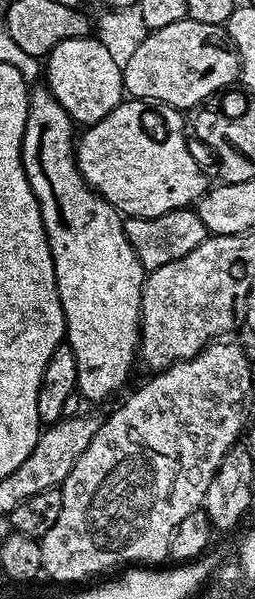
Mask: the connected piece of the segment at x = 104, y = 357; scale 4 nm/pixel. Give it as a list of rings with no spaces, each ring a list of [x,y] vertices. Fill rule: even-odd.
[[[41,88],[36,91],[33,90],[30,93],[30,106],[26,109],[26,130],[24,131],[24,139],[22,140],[22,166],[26,172],[28,183],[32,187],[32,191],[38,200],[40,215],[46,228],[46,238],[52,251],[56,287],[58,288],[60,303],[62,304],[64,319],[66,320],[66,335],[64,341],[76,355],[76,375],[78,376],[77,392],[80,394],[83,402],[106,401],[113,393],[118,393],[125,387],[126,380],[129,379],[130,372],[134,369],[134,361],[136,365],[136,354],[140,349],[140,326],[142,323],[142,283],[146,280],[148,273],[147,270],[142,268],[140,259],[136,259],[136,251],[132,251],[132,243],[128,243],[128,235],[122,226],[124,220],[123,214],[109,205],[96,190],[90,188],[89,183],[84,180],[82,172],[78,169],[76,160],[76,132],[74,133],[74,129],[76,130],[75,122],[71,121],[68,111],[64,111],[64,107],[60,107],[57,99],[50,94],[49,88]]]

